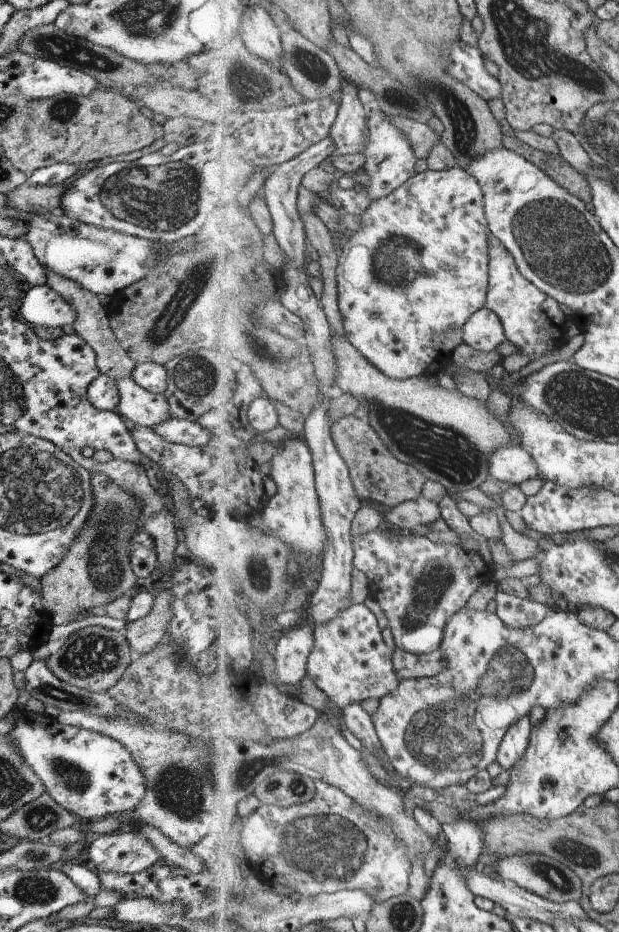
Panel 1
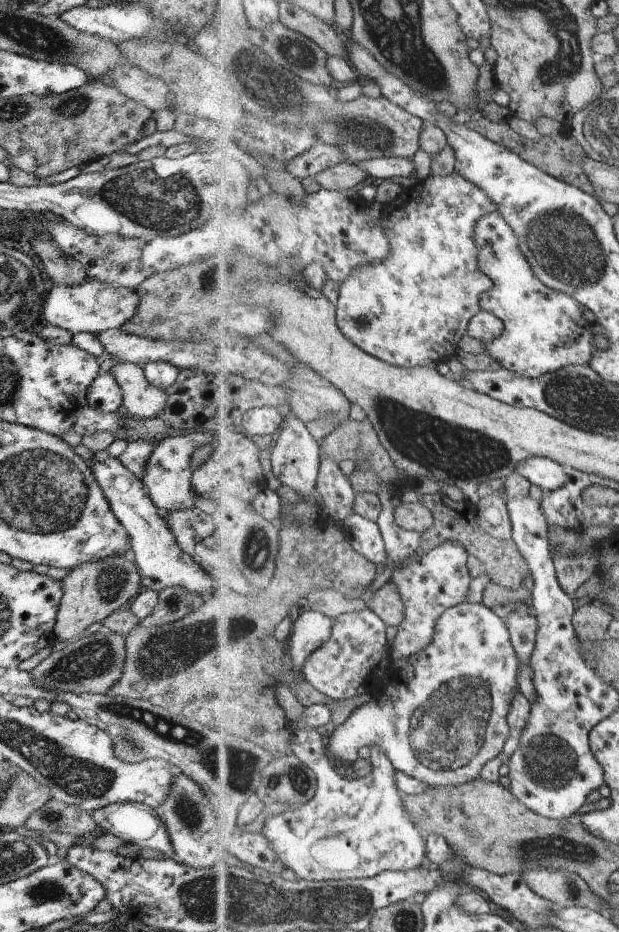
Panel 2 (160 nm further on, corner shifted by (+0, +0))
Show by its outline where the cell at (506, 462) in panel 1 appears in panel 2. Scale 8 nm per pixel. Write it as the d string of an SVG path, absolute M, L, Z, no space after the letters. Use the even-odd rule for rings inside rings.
M547 457L528 458L519 465L514 473L521 473L532 484L543 490L553 492L563 488L570 477L568 468Z

